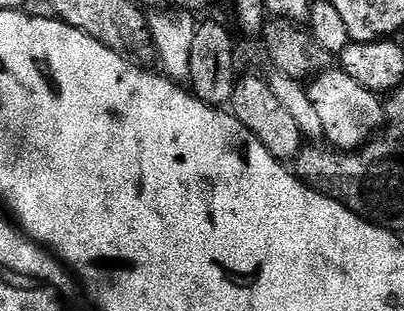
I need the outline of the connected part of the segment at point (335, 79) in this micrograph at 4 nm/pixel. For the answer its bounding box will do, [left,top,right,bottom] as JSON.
[309,70,384,153]

